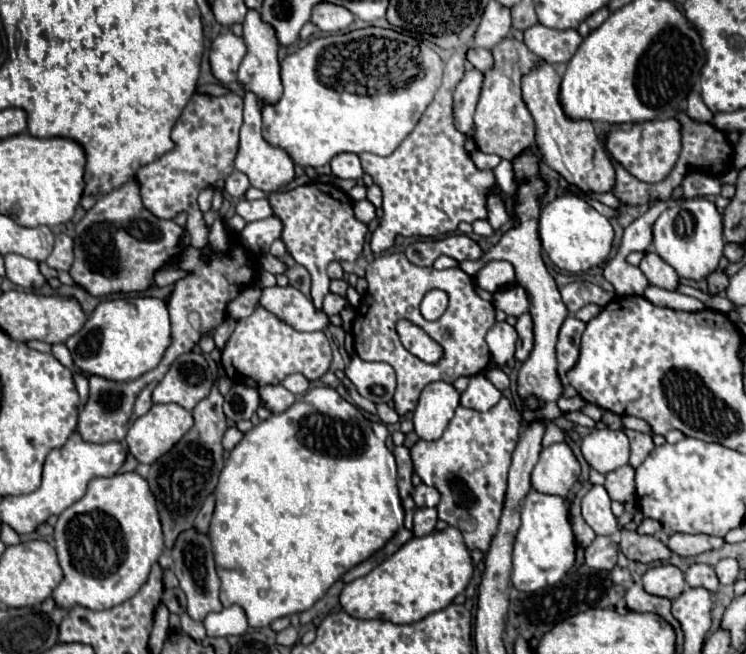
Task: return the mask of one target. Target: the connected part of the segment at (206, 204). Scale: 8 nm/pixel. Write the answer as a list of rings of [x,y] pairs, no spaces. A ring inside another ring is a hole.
[[[207,187],[200,192],[197,199],[197,203],[202,213],[206,213],[206,211],[210,211],[213,196],[214,196],[213,187]]]

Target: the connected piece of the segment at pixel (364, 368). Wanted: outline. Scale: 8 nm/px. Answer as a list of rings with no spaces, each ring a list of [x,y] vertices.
[[[352,355],[346,367],[346,377],[356,385],[358,393],[372,403],[390,403],[396,391],[394,369],[386,363],[368,363],[358,355]]]

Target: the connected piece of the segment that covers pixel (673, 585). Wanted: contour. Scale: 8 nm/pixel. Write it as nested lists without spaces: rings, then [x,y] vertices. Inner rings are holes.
[[[674,565],[650,567],[644,573],[642,583],[648,593],[658,595],[658,597],[666,597],[666,599],[676,599],[686,587],[684,573]]]

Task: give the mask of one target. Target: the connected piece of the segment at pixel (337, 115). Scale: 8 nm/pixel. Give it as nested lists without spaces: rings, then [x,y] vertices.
[[[368,27],[368,29],[358,29],[358,31],[350,31],[350,33],[336,33],[336,35],[328,35],[328,37],[320,37],[310,41],[306,47],[298,49],[292,55],[286,55],[282,61],[282,85],[284,85],[284,95],[276,105],[268,105],[262,109],[262,135],[264,141],[270,143],[272,147],[284,149],[290,159],[296,165],[310,165],[310,167],[322,167],[326,165],[332,157],[336,157],[338,153],[374,153],[374,155],[390,155],[410,133],[412,129],[418,125],[422,113],[426,111],[426,107],[430,105],[430,101],[434,99],[434,93],[442,81],[442,71],[444,71],[444,61],[438,57],[436,51],[432,51],[428,45],[402,35],[398,31],[392,29],[380,29],[380,27]]]

